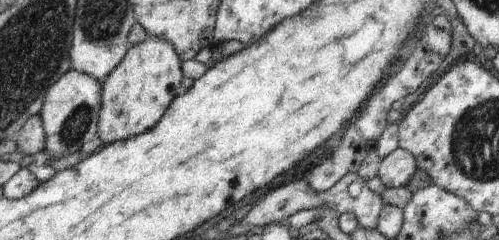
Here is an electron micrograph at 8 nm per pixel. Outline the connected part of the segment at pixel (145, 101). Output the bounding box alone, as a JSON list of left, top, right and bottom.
[96,37,183,147]

